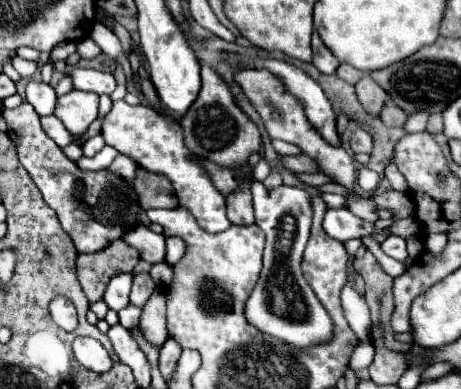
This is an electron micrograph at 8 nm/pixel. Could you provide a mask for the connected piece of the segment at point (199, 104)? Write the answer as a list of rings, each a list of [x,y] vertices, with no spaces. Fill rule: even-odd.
[[[207,64],[201,66],[201,92],[189,112],[181,118],[181,128],[185,134],[185,146],[203,158],[219,162],[219,166],[239,166],[241,162],[249,160],[251,152],[259,152],[261,134],[255,122],[243,114],[229,84]]]

